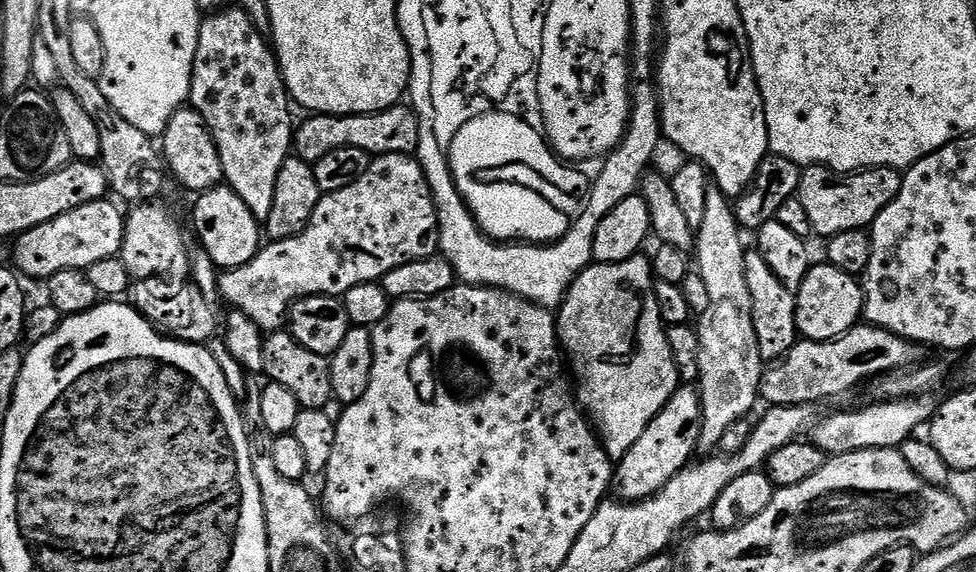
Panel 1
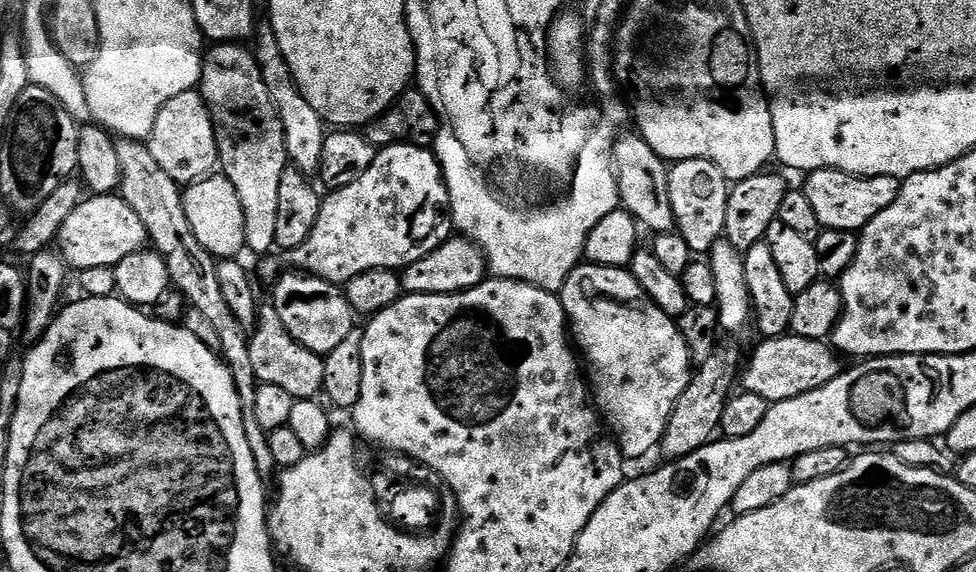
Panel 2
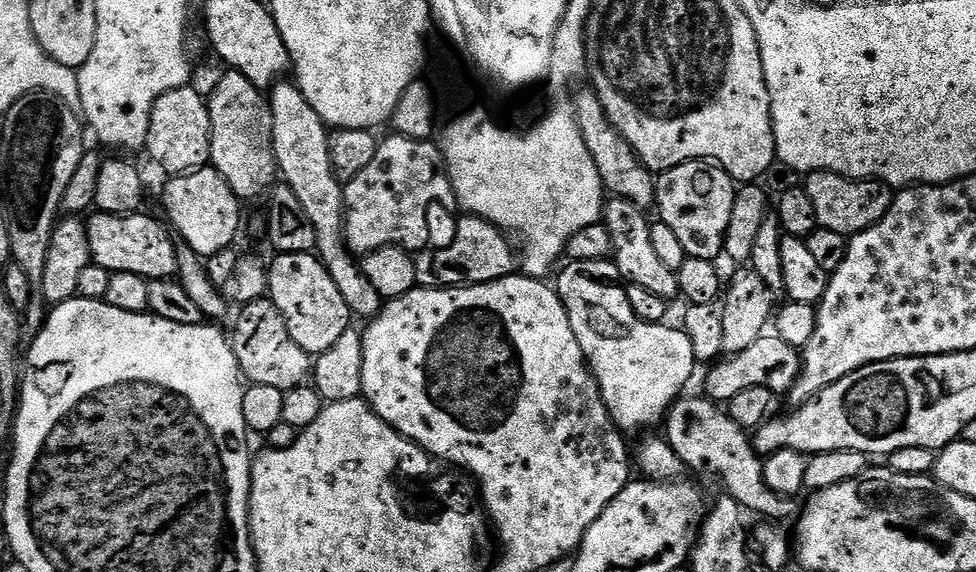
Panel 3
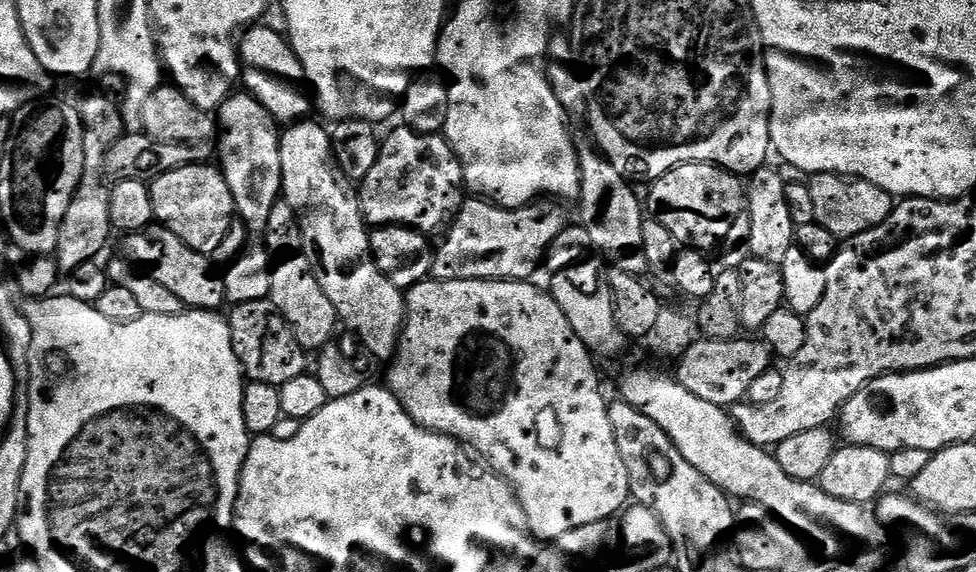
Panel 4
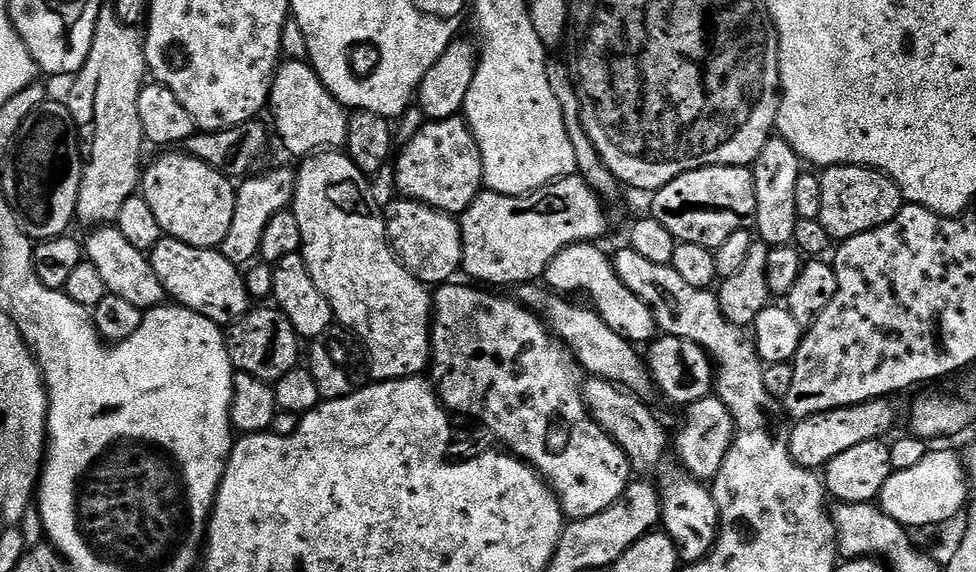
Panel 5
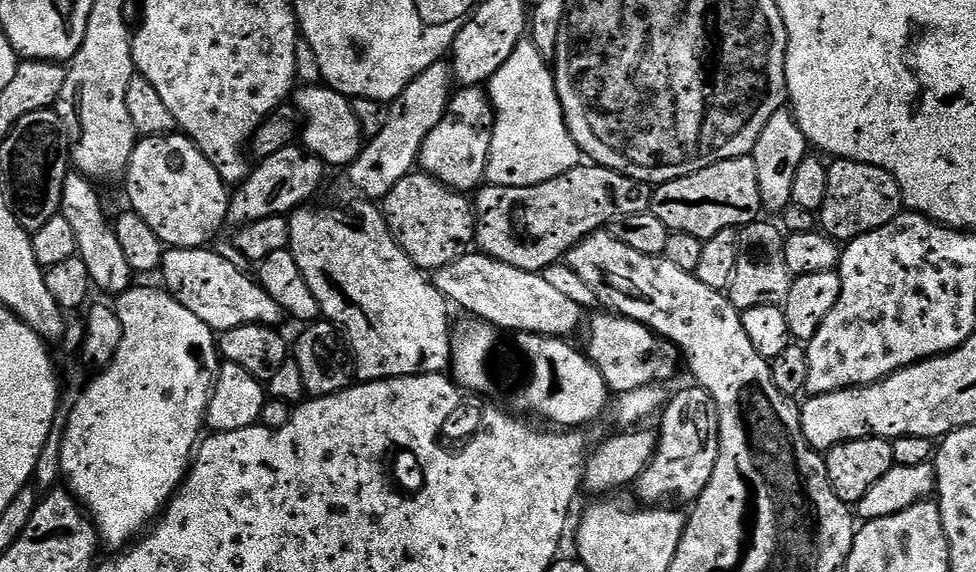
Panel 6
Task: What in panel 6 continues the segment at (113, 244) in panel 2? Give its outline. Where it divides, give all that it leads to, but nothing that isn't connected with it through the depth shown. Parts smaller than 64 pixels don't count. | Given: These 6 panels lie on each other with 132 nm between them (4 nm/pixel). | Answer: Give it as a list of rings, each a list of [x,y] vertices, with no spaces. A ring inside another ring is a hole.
[[[211,247],[168,248],[162,261],[163,272],[162,284],[166,291],[182,302],[182,306],[186,306],[194,318],[202,318],[202,322],[217,333],[247,324],[276,326],[282,319],[278,302],[266,294],[264,287],[239,271],[232,262],[220,257]]]

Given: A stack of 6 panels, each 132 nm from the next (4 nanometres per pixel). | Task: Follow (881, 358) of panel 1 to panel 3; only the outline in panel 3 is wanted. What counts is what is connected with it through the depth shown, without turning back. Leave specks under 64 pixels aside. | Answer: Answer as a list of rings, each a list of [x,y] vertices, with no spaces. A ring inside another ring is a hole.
[[[765,334],[754,342],[754,346],[746,346],[746,350],[731,353],[727,358],[713,363],[707,369],[708,377],[704,380],[707,399],[713,402],[727,402],[734,394],[742,390],[750,390],[750,386],[766,386],[777,394],[787,394],[792,391],[794,382],[800,377],[802,367],[801,353],[790,342],[782,342],[775,334]]]

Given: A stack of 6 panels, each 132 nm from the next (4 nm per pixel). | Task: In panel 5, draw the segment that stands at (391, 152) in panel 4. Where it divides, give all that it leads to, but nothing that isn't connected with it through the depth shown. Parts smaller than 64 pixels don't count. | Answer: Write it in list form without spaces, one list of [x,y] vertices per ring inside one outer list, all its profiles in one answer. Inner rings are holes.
[[[455,115],[449,118],[449,120],[428,120],[421,124],[420,128],[414,135],[407,137],[403,141],[404,149],[399,149],[398,155],[394,160],[394,168],[396,164],[396,188],[401,197],[410,200],[423,200],[425,204],[433,204],[438,210],[443,212],[450,212],[453,214],[462,214],[470,206],[470,202],[474,202],[474,198],[484,188],[484,167],[482,166],[482,154],[478,150],[478,142],[474,138],[474,134],[468,128],[468,121],[461,118],[459,115]]]

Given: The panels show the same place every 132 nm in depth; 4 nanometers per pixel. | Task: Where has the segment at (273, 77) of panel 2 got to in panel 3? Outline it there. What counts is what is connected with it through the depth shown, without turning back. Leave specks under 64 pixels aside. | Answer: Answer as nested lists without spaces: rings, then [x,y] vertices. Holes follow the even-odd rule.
[[[294,82],[273,84],[270,89],[270,105],[276,166],[283,183],[294,190],[294,194],[298,194],[298,202],[302,202],[314,226],[316,252],[321,262],[334,278],[338,290],[342,290],[342,298],[346,298],[346,306],[352,311],[353,317],[376,316],[382,309],[382,298],[378,290],[374,290],[374,286],[366,280],[357,257],[344,239],[344,189],[330,162],[329,125],[324,123],[318,110],[314,110],[314,106],[306,102],[302,90]]]

